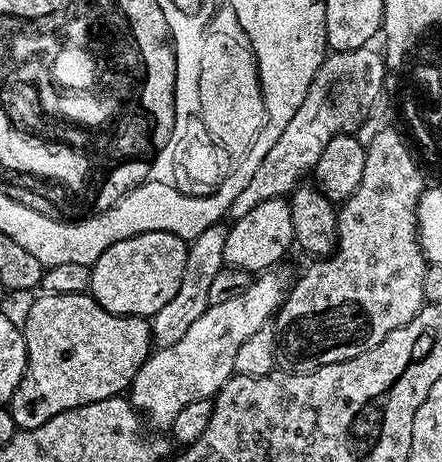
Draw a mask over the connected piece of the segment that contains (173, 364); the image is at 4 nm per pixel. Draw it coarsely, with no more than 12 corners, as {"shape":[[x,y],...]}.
{"shape":[[265,270],[211,305],[132,379],[156,430],[212,400],[238,346],[284,302],[290,276]]}

